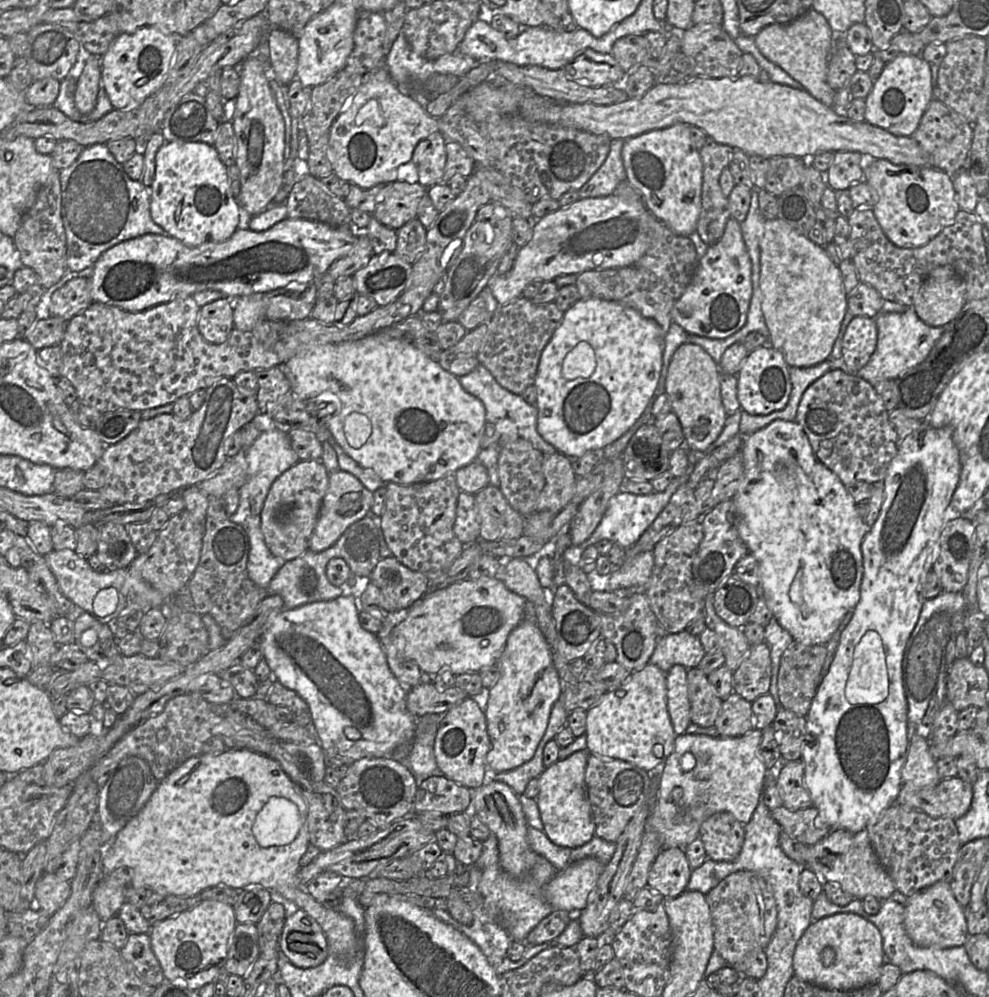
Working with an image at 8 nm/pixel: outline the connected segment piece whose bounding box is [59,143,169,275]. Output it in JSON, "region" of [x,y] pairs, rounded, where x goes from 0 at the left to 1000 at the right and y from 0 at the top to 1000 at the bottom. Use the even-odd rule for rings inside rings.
{"region":[[[105,143],[86,147],[77,161],[60,172],[62,183],[62,217],[67,234],[67,266],[71,276],[95,266],[110,249],[121,243],[149,235],[171,236],[159,226],[152,214],[152,188],[133,181]]]}

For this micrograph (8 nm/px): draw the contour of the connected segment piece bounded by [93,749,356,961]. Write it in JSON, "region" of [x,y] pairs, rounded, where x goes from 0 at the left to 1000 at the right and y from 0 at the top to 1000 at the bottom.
{"region":[[[229,751],[220,756],[202,756],[196,758],[180,768],[167,781],[161,784],[158,792],[143,813],[119,835],[114,845],[105,851],[103,855],[104,876],[101,885],[94,895],[94,911],[103,925],[107,925],[114,919],[119,919],[121,911],[127,905],[126,894],[130,890],[146,890],[165,898],[198,899],[204,894],[217,890],[222,886],[239,892],[246,892],[251,887],[264,887],[269,892],[279,893],[287,902],[296,906],[298,908],[297,911],[305,912],[315,919],[323,926],[329,937],[333,956],[341,959],[346,964],[353,964],[360,955],[358,924],[345,916],[340,910],[329,908],[319,903],[301,881],[301,875],[304,871],[303,863],[313,847],[310,817],[310,807],[307,800],[285,771],[284,767],[273,758],[252,751]]]}

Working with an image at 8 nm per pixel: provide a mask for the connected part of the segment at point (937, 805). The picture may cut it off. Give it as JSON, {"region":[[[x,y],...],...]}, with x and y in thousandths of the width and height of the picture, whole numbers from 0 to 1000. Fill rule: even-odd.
{"region":[[[970,779],[950,782],[942,790],[927,790],[913,785],[905,806],[931,812],[944,820],[967,822],[980,812],[984,787]]]}

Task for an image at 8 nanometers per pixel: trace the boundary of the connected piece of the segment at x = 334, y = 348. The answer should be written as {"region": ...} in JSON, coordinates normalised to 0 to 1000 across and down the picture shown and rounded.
{"region":[[[386,332],[374,334],[361,341],[352,341],[344,344],[310,344],[305,347],[288,364],[282,367],[294,385],[294,390],[304,399],[321,398],[327,393],[339,394],[345,402],[345,410],[334,417],[329,417],[330,428],[341,441],[347,451],[368,469],[374,469],[381,474],[386,482],[402,485],[417,485],[445,480],[464,469],[475,465],[482,460],[486,451],[486,440],[491,424],[491,411],[485,400],[472,393],[462,377],[452,372],[443,362],[436,360],[417,344],[395,338]]]}

